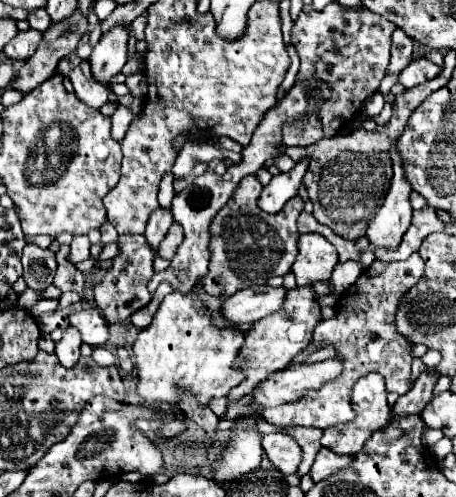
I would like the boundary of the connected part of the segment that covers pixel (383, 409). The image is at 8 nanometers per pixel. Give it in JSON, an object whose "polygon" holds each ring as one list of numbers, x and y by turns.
{"polygon":[[370,373,370,375,364,375,356,381,354,385,354,391,352,391,352,407,356,411,356,419,352,423,342,423,342,425,334,425,334,427,328,427,324,431,324,437,322,437,322,445,340,453,340,455,354,455,358,453,366,439,370,439,370,435,374,431,380,431,382,427,386,427,392,419,392,407,388,405,386,401,386,387,384,387,384,379,382,375,378,373]]}

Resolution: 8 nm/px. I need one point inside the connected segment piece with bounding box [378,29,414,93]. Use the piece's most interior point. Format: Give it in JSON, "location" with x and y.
{"location":[402,46]}

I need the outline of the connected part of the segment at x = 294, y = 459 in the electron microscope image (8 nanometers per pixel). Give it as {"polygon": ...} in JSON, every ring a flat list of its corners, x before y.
{"polygon":[[288,433,264,435,262,447,268,459,274,463,274,467,282,473,296,473,298,465,302,463,302,447]]}

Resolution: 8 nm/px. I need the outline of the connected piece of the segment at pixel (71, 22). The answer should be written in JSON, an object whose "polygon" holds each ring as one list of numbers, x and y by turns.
{"polygon":[[78,7,74,9,74,15,66,19,66,23,52,23,52,27,48,27,44,33,38,51,18,71,14,87,28,93,44,83,56,71,58,61,76,51,80,39,86,33,86,27,88,19,80,13]]}

